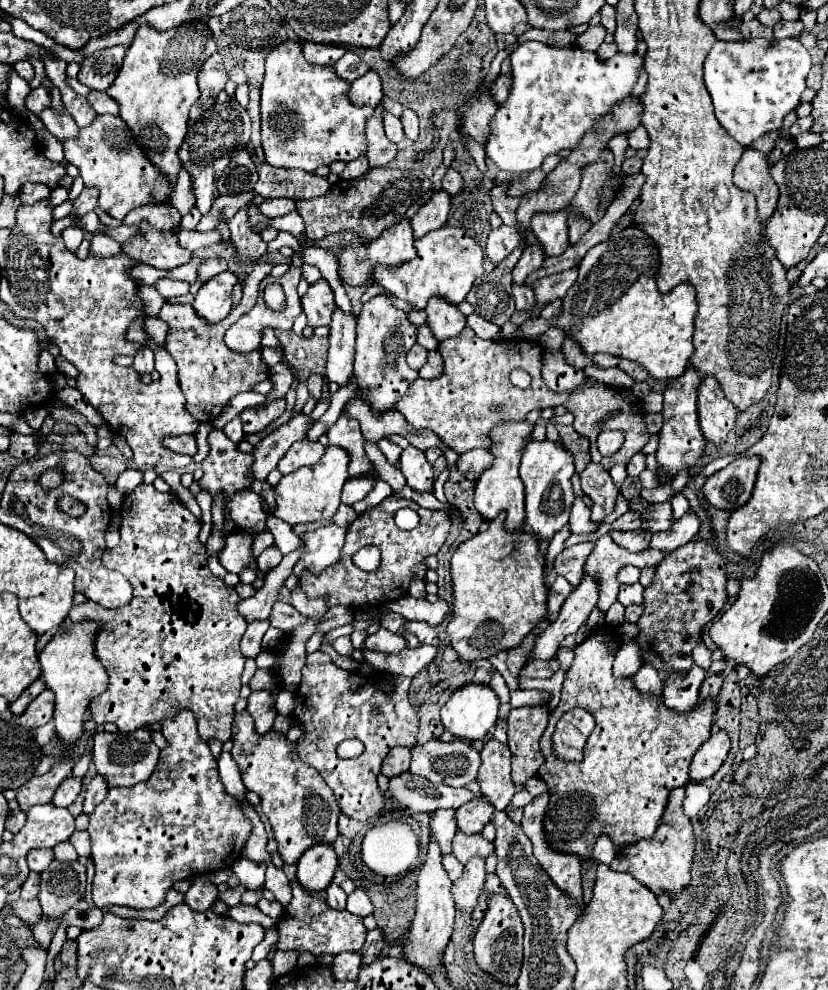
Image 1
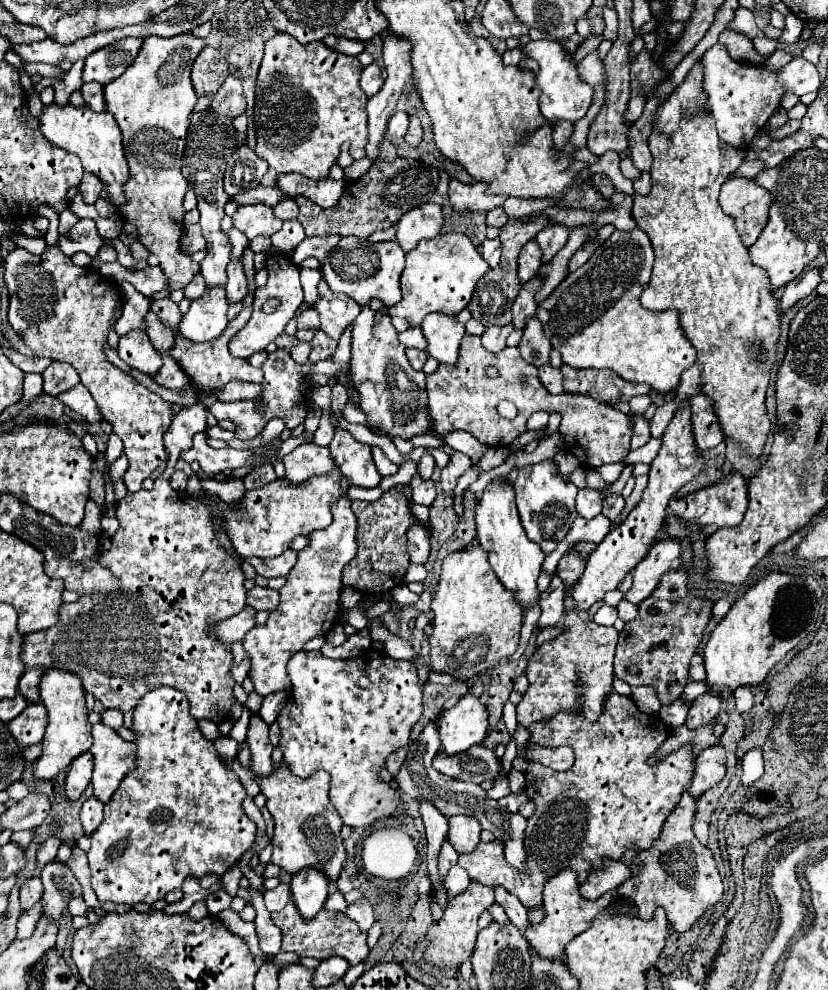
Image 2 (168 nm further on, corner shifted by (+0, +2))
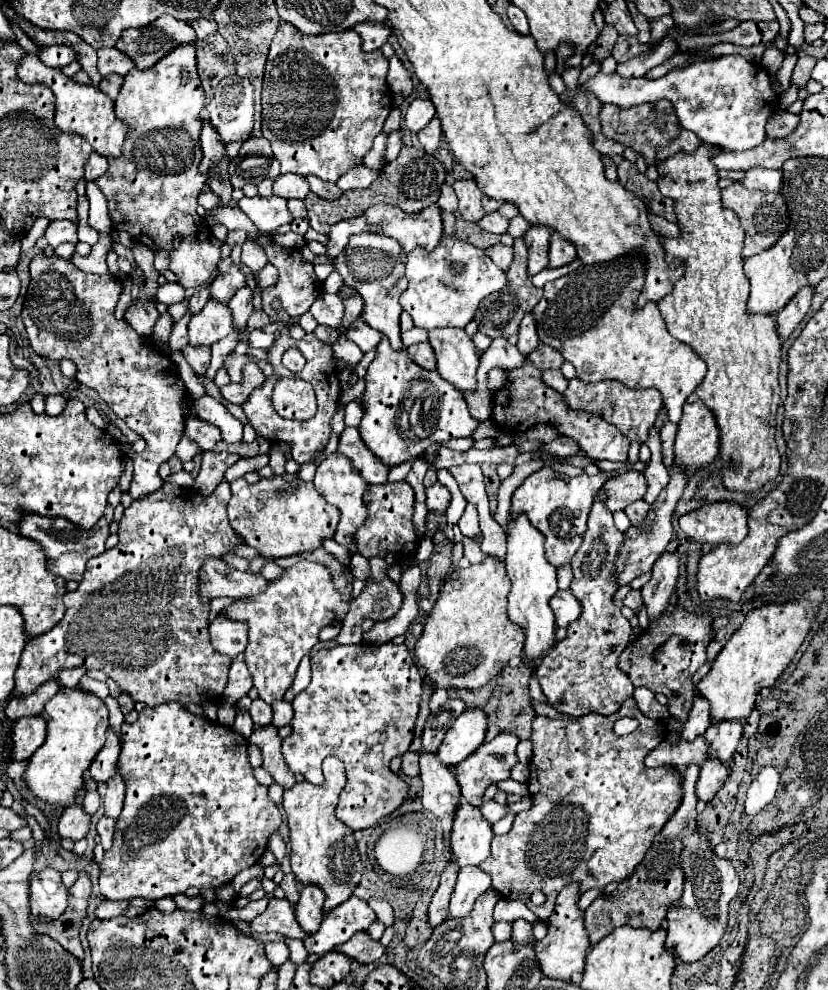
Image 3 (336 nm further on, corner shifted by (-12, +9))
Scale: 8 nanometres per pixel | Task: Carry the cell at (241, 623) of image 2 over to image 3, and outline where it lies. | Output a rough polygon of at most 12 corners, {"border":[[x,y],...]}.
{"border":[[221,614],[209,624],[213,648],[231,658],[247,646],[247,624]]}

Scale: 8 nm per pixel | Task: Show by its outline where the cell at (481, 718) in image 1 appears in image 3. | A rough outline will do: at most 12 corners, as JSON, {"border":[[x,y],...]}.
{"border":[[465,710],[437,748],[439,762],[455,766],[485,738],[487,716]]}

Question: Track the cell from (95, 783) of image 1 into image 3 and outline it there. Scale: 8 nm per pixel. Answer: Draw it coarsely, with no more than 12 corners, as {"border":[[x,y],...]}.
{"border":[[103,816],[97,822],[103,850],[113,844],[115,820]]}

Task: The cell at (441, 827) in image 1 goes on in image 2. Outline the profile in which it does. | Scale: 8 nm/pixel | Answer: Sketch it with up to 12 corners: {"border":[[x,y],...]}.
{"border":[[445,839],[439,853],[439,873],[447,875],[459,855]]}

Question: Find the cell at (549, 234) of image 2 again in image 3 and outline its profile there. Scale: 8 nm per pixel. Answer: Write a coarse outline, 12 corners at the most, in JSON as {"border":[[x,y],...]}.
{"border":[[551,234],[549,268],[567,266],[577,258],[575,246]]}

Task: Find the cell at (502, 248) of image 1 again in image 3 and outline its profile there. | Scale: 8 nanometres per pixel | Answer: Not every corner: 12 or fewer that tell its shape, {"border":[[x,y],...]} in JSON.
{"border":[[495,244],[485,250],[503,272],[513,262],[513,248]]}

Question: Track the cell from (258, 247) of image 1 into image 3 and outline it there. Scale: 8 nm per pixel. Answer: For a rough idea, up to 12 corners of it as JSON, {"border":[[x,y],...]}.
{"border":[[241,288],[229,302],[239,342],[253,312],[251,290]]}

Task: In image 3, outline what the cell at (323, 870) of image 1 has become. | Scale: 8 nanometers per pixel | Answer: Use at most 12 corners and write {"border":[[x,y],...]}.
{"border":[[305,886],[295,904],[295,916],[307,934],[323,920],[323,894]]}

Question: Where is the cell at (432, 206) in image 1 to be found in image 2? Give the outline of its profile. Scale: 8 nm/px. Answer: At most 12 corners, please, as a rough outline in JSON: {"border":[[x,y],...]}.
{"border":[[439,203],[419,205],[397,223],[395,241],[411,251],[443,227]]}

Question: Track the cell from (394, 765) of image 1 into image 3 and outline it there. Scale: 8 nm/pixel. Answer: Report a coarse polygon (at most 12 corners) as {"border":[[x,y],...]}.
{"border":[[403,754],[401,772],[405,776],[419,774],[419,754]]}

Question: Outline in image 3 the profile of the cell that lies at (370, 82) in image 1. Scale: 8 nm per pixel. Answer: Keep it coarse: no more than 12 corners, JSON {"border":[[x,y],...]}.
{"border":[[397,56],[389,58],[387,86],[409,98],[412,74]]}

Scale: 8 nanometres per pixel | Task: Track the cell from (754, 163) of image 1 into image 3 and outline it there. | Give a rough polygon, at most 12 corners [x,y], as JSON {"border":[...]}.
{"border":[[721,190],[745,230],[743,258],[771,248],[787,232],[781,194]]}

